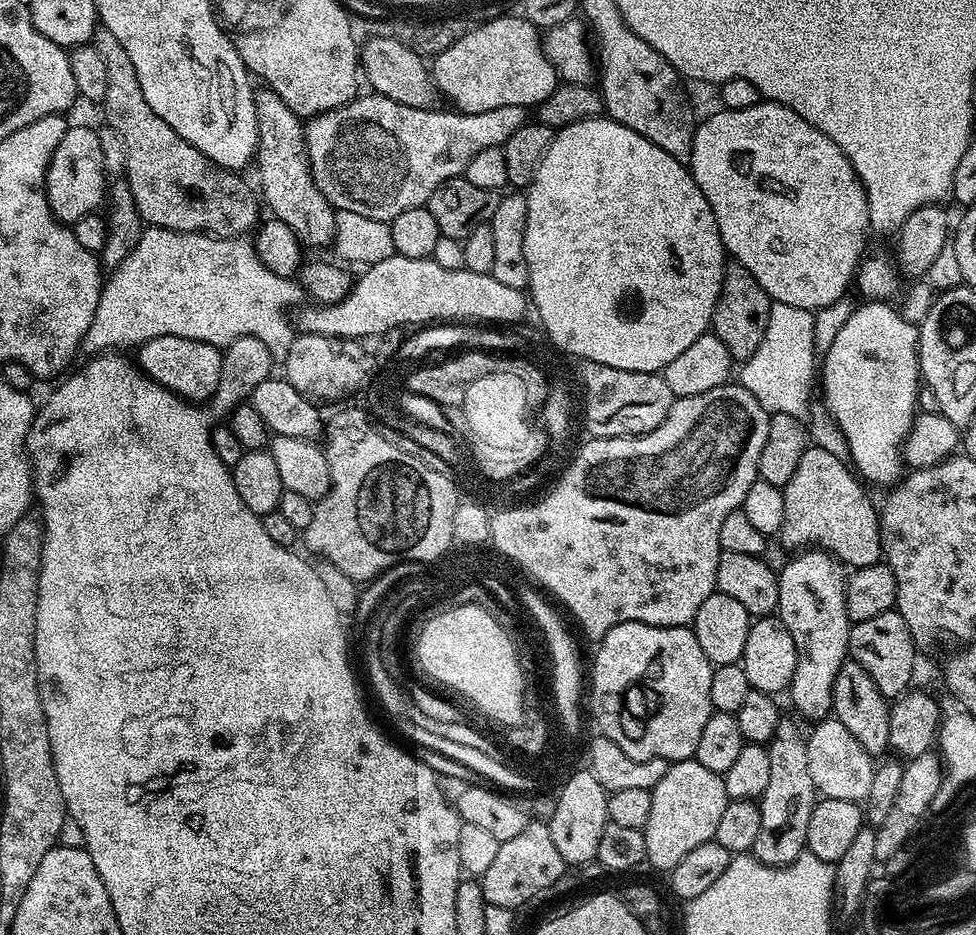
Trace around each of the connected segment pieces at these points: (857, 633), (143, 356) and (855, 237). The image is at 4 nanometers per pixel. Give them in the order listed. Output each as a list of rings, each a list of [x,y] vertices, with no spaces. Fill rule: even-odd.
[[[883,612],[874,614],[874,618],[855,621],[848,630],[848,655],[874,678],[874,686],[878,686],[884,697],[899,698],[909,691],[918,649],[899,612]]]
[[[156,337],[139,345],[138,352],[138,367],[145,376],[189,402],[211,401],[224,379],[225,366],[221,349],[194,338]]]
[[[761,102],[749,106],[747,110],[725,108],[724,111],[714,114],[713,117],[703,117],[697,123],[692,143],[690,171],[698,182],[702,194],[706,194],[706,202],[710,202],[710,210],[714,210],[714,222],[718,222],[718,234],[724,243],[725,253],[735,263],[746,266],[746,270],[750,270],[750,274],[754,274],[758,286],[762,286],[762,290],[766,290],[766,294],[773,302],[817,310],[828,307],[846,296],[848,292],[846,290],[853,283],[856,270],[860,267],[861,259],[865,255],[864,239],[870,236],[868,199],[864,193],[862,182],[857,178],[856,171],[850,166],[846,154],[842,154],[840,147],[834,142],[830,142],[830,138],[826,138],[826,134],[822,134],[822,130],[810,126],[810,122],[806,122],[806,118],[794,114],[794,110],[781,104]]]

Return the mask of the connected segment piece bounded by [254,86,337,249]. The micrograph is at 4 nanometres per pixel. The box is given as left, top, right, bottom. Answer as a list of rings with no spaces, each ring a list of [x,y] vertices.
[[[257,87],[255,94],[258,147],[254,160],[257,165],[260,163],[261,189],[259,188],[259,191],[262,193],[263,203],[266,208],[266,203],[268,203],[268,208],[272,211],[269,213],[275,219],[286,222],[286,226],[290,226],[290,230],[294,230],[294,234],[305,249],[324,248],[327,244],[329,247],[336,239],[337,209],[332,207],[332,203],[322,194],[322,190],[318,190],[312,177],[312,168],[308,165],[308,150],[304,142],[305,125],[302,123],[301,117],[295,116],[290,110],[290,106],[286,106],[286,102],[282,102],[282,98],[278,98],[278,94],[274,94],[272,88]]]

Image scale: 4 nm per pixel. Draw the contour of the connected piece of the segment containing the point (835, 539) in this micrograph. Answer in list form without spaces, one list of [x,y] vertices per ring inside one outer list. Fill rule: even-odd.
[[[809,446],[798,462],[798,470],[794,470],[794,478],[790,478],[790,482],[784,485],[782,491],[786,502],[786,514],[782,514],[778,540],[781,540],[786,547],[796,548],[792,550],[823,550],[829,556],[835,556],[841,565],[849,569],[881,563],[878,512],[870,504],[869,489],[861,483],[857,473],[845,461],[834,457],[827,450]]]

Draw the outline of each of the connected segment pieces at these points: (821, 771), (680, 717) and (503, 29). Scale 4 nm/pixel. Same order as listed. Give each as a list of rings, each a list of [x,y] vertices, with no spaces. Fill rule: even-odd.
[[[825,718],[815,725],[816,728],[811,733],[807,733],[808,757],[810,758],[810,778],[814,778],[814,786],[817,793],[824,798],[842,798],[843,800],[854,800],[864,802],[870,792],[871,778],[874,769],[873,757],[868,755],[862,746],[854,739],[854,734],[842,726],[835,718]]]
[[[630,622],[614,626],[610,631],[598,641],[596,657],[592,660],[592,716],[596,719],[599,731],[606,738],[610,738],[618,746],[622,746],[623,752],[630,754],[630,758],[635,760],[645,760],[646,758],[662,758],[669,762],[678,760],[693,759],[698,750],[698,741],[702,739],[702,730],[706,727],[706,722],[713,714],[712,703],[710,702],[710,678],[712,677],[713,665],[702,654],[702,646],[698,646],[698,638],[691,627],[683,628],[663,628],[653,624],[643,624],[642,622]]]
[[[500,20],[495,24],[464,37],[454,49],[442,50],[430,64],[430,75],[436,87],[445,97],[452,99],[451,107],[461,114],[482,114],[498,110],[498,106],[518,106],[525,110],[540,105],[558,86],[554,66],[544,56],[544,50],[536,50],[536,38],[528,24],[516,20]]]

